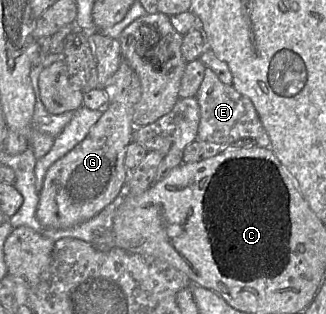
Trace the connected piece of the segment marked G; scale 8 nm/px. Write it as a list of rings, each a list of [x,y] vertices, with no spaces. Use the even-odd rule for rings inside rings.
[[[133,73],[126,102],[109,102],[99,120],[91,127],[87,136],[65,156],[57,160],[47,171],[40,191],[36,217],[43,228],[67,229],[81,224],[101,212],[126,190],[130,171],[125,166],[128,145],[133,141],[132,116],[141,96],[139,78]]]

